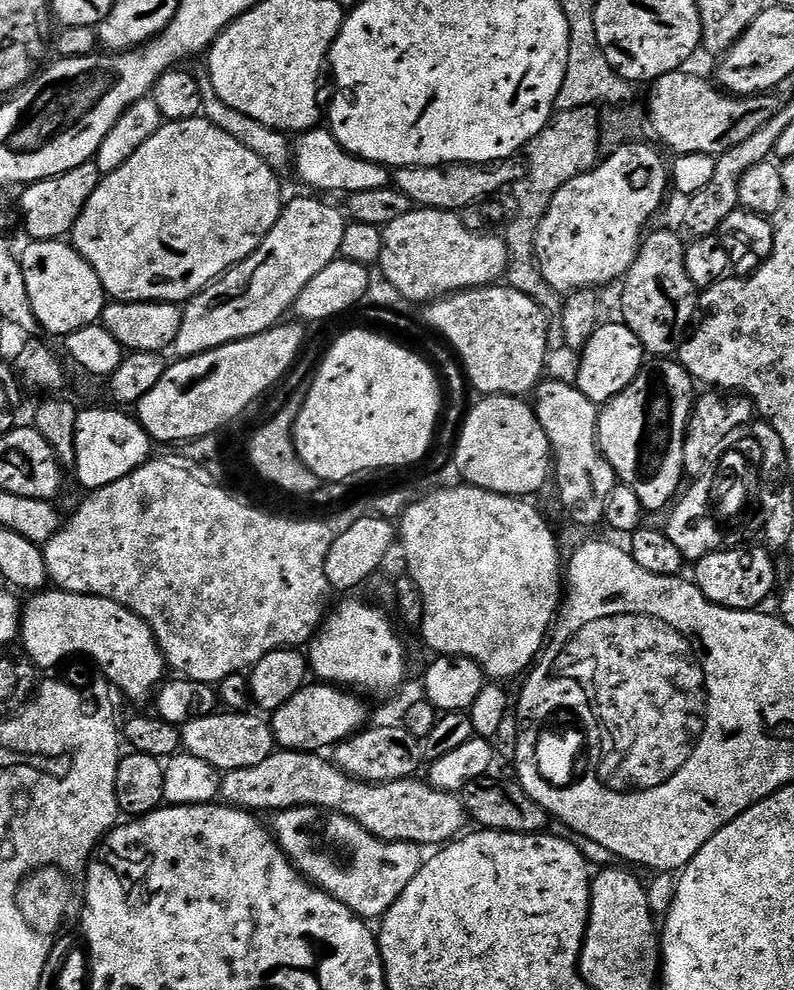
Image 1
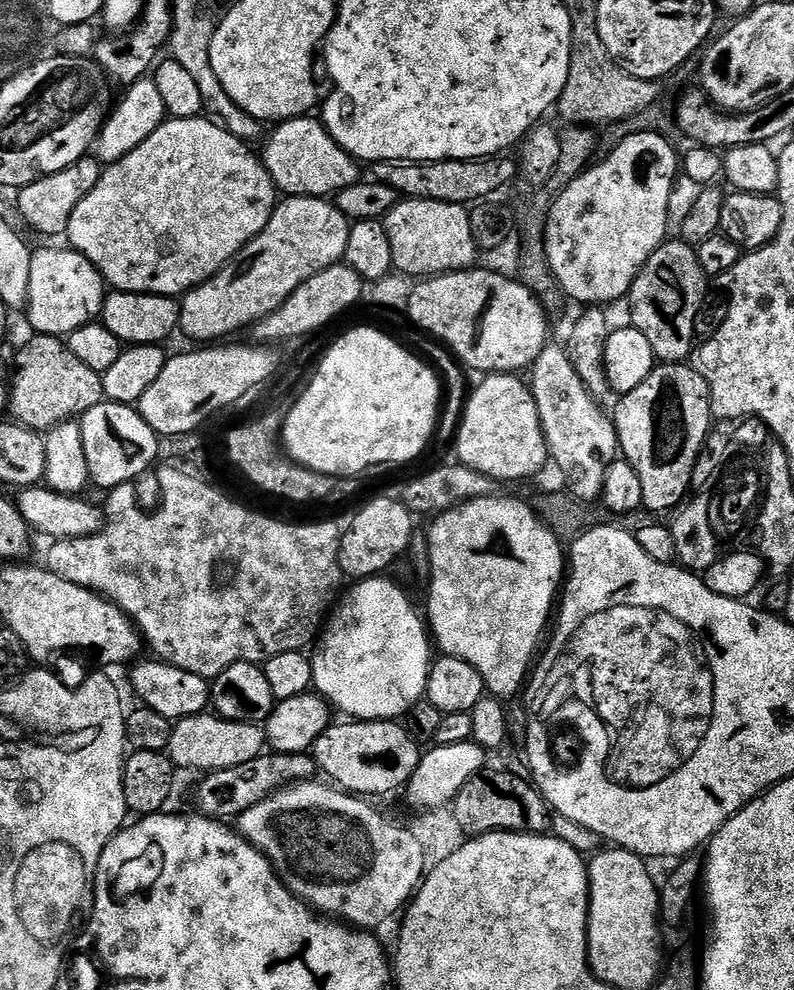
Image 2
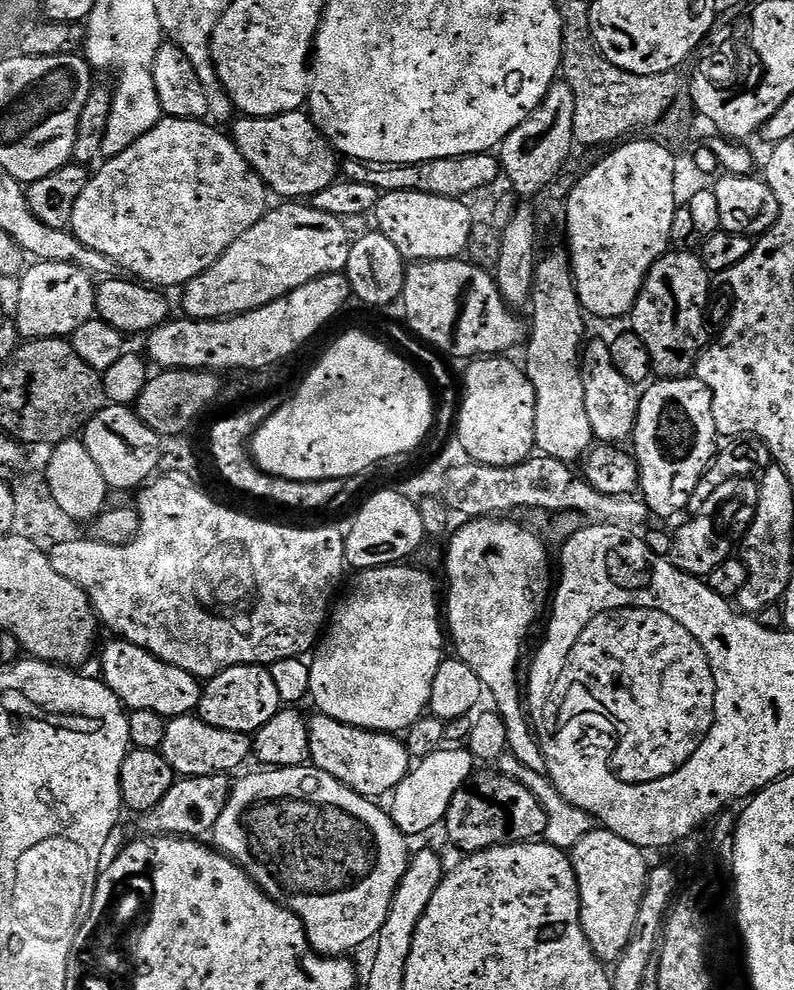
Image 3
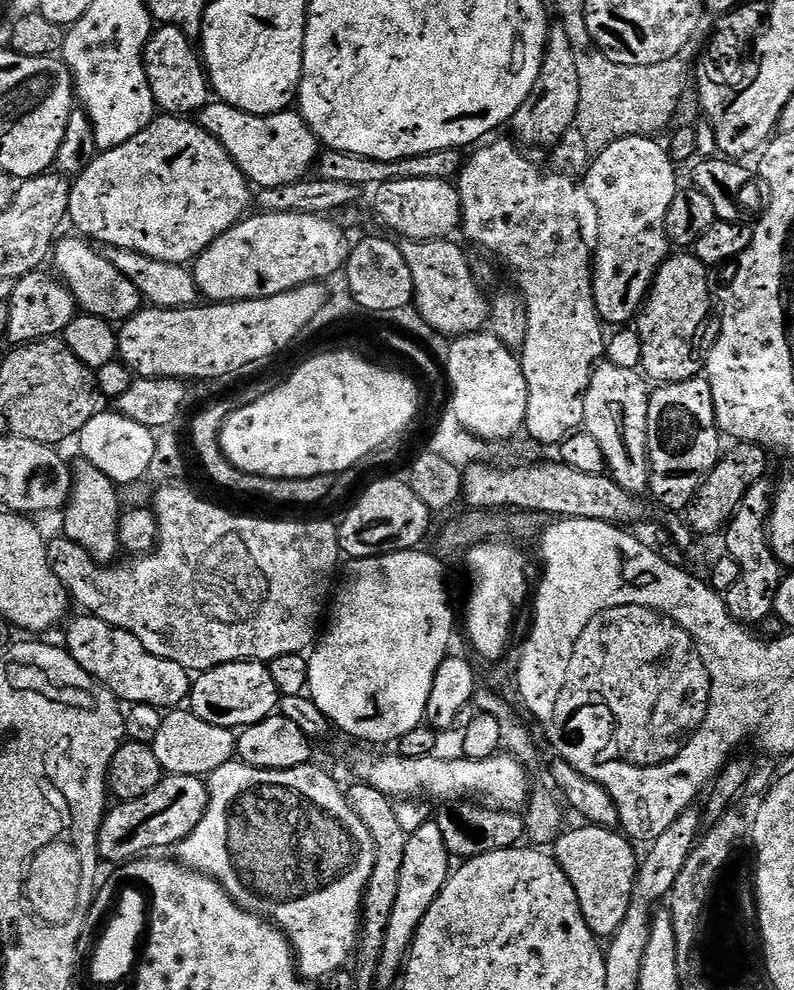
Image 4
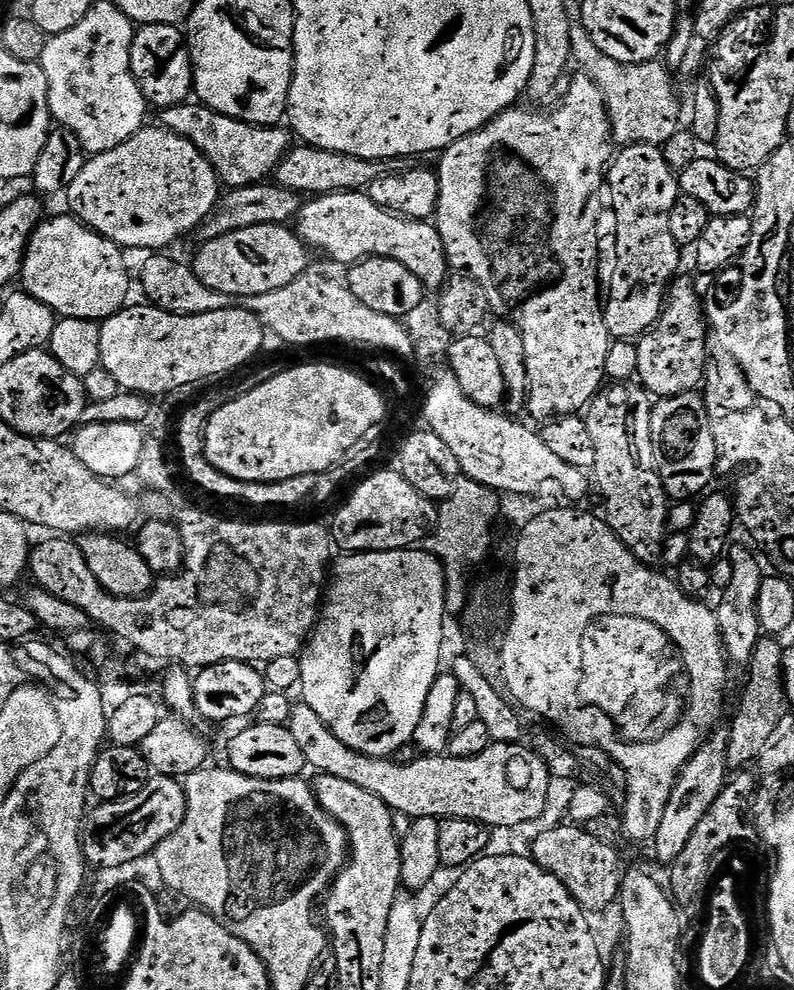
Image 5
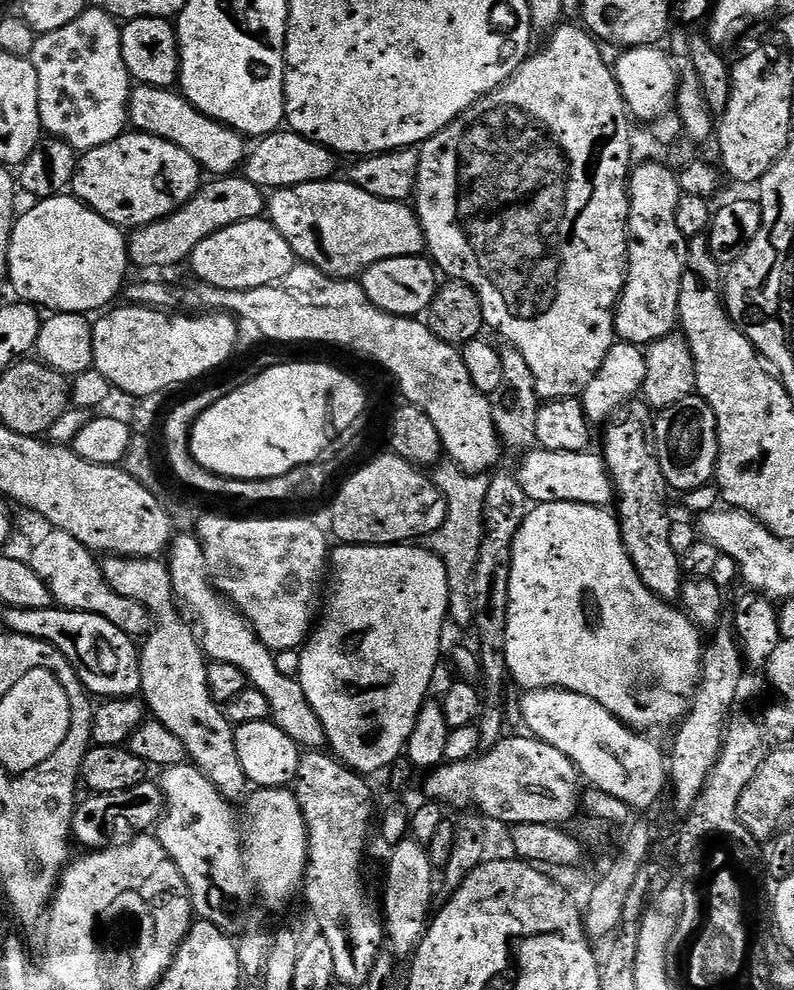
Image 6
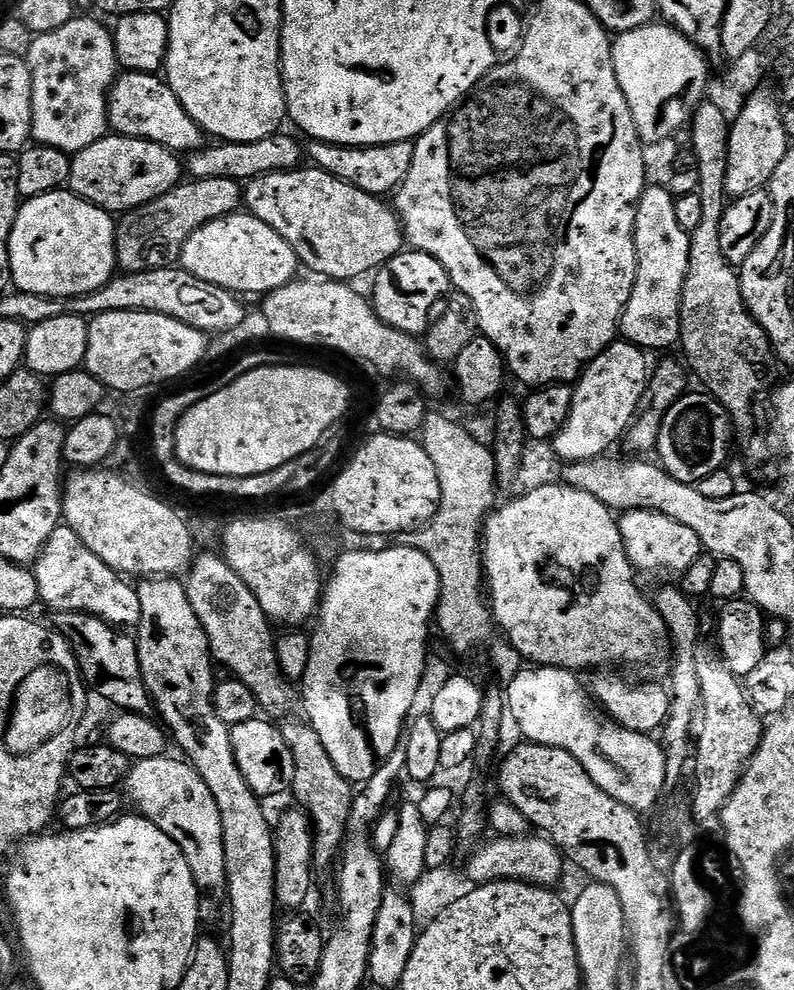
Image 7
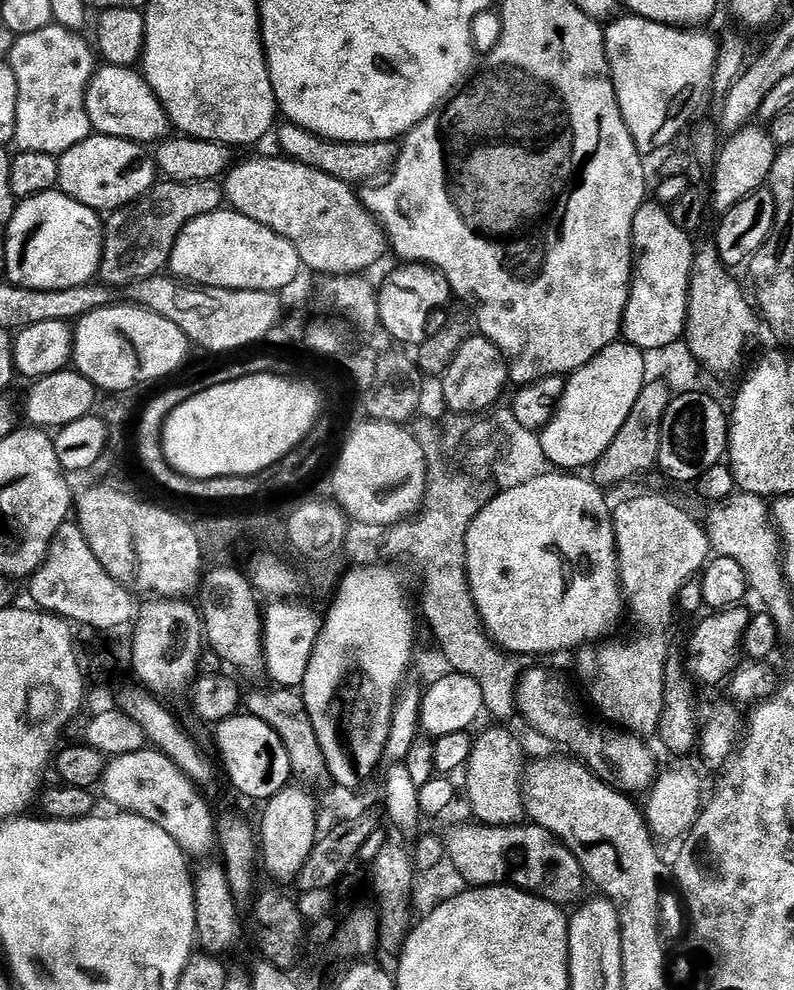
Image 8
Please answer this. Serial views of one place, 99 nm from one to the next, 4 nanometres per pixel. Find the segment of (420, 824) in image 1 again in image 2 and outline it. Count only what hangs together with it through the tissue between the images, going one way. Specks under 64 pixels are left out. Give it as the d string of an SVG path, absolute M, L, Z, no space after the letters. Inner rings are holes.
M290 752L262 754L242 766L227 768L221 772L210 772L203 777L200 789L196 792L195 811L207 816L209 820L228 822L228 819L239 818L243 812L262 802L273 792L289 787L297 782L309 779L308 771L313 771L314 764L307 755Z

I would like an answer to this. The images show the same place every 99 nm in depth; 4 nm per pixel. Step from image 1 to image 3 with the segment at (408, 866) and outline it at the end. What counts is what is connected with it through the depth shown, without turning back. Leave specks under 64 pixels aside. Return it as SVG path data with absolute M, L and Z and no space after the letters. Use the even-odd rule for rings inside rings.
M301 766L299 768L273 768L260 770L264 772L252 772L244 776L240 781L231 785L228 793L228 801L218 814L218 822L212 827L210 840L213 845L224 855L228 856L235 864L239 864L252 880L255 881L271 900L283 904L285 908L297 916L304 923L304 929L308 935L308 945L319 952L321 956L347 957L348 952L360 948L364 943L375 941L376 935L382 930L382 922L386 922L386 914L390 914L390 902L402 882L402 874L406 874L410 851L408 852L409 837L400 832L389 813L380 809L375 799L358 794L350 790L338 778L326 774L322 769L315 766Z

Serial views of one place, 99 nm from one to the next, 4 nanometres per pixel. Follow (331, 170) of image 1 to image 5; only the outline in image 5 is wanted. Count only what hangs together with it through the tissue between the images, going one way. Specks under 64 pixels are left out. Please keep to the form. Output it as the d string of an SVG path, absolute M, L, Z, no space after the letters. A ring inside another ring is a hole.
M185 102L173 108L165 108L159 116L159 123L169 132L178 134L198 146L210 166L214 166L221 185L228 188L265 183L294 144L293 133L287 127L247 124L218 114L199 102Z

